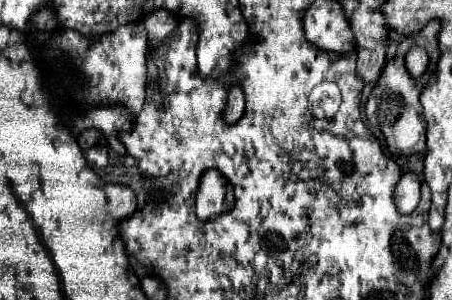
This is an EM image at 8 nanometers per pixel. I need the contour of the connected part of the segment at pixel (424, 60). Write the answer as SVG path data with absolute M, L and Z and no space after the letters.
M411 47L409 53L405 55L405 65L407 65L407 71L411 71L411 75L421 77L429 65L427 51L423 51L421 47Z

